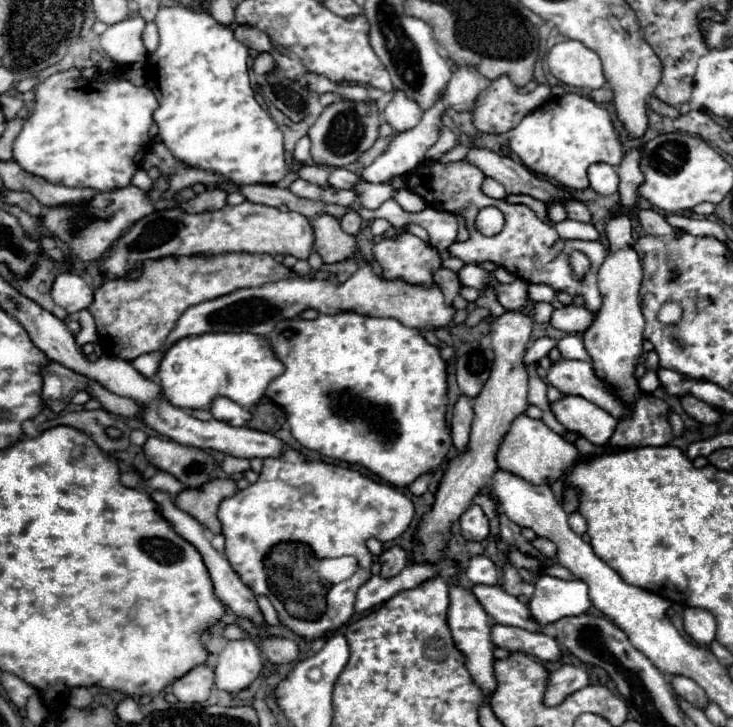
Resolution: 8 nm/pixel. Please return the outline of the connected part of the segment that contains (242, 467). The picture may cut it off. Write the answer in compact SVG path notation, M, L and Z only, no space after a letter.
M225 454L225 458L223 458L223 472L227 476L233 476L233 474L245 472L245 470L249 470L249 460L247 458L237 458L237 456Z

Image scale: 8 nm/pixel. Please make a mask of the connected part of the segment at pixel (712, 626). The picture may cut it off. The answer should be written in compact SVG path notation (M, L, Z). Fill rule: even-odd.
M685 608L683 612L683 622L685 622L685 632L701 646L707 646L715 640L717 624L711 612L701 610L701 608Z

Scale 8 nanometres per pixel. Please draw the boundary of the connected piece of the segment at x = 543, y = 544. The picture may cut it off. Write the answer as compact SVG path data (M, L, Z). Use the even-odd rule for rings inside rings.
M535 538L535 540L531 540L531 544L533 544L541 554L545 554L545 556L549 556L549 558L555 558L555 544L553 544L551 540L547 540L547 538Z

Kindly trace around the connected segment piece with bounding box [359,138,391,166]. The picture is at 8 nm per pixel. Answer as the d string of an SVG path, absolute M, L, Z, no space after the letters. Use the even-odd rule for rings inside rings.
M379 138L379 140L377 140L377 142L375 142L375 144L361 156L361 158L359 158L359 162L361 162L363 166L369 166L369 164L371 164L371 162L373 162L385 148L387 148L389 140L391 140L391 138Z

